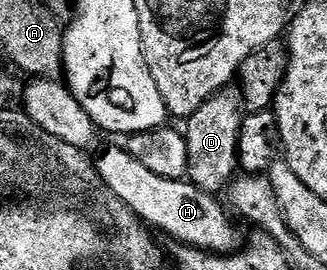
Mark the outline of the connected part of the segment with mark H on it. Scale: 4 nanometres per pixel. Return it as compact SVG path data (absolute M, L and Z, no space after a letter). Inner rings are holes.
M124 147L109 148L101 157L96 157L97 172L103 178L103 182L107 182L107 186L111 186L111 190L119 198L123 198L123 202L132 210L139 220L145 221L150 229L166 232L169 236L181 240L182 245L190 248L204 248L210 252L218 254L228 254L238 247L237 228L229 221L230 213L221 209L221 204L210 193L196 188L189 183L188 179L172 180L171 178L163 178L159 174L155 174L151 170L147 170L147 166L143 166L143 162L139 162Z

